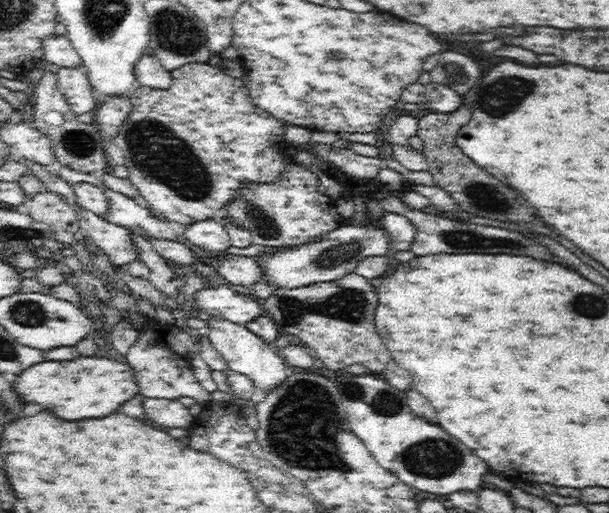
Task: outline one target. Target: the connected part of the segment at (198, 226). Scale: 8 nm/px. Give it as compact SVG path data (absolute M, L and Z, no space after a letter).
M199 220L186 225L183 235L192 244L208 252L226 251L231 246L230 235L225 231L222 221Z

